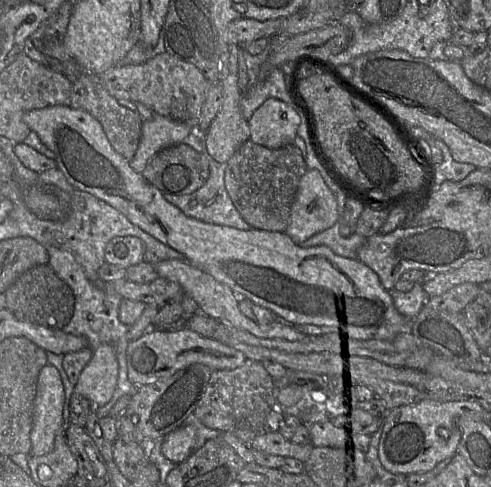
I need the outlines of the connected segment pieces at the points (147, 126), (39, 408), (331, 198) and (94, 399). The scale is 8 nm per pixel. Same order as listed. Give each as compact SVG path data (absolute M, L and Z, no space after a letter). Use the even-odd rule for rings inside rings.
M161 115L143 121L139 146L134 157L129 161L131 168L142 173L155 154L168 146L182 143L190 132L192 128L187 124Z
M46 365L37 381L30 435L31 456L43 456L49 453L53 449L57 434L65 430L64 400L64 386L58 370Z
M308 169L300 179L285 233L294 243L299 244L311 236L329 229L339 218L340 215L335 194L326 185L317 169Z
M102 344L83 369L74 392L87 398L94 408L107 404L117 387L118 359L110 344Z

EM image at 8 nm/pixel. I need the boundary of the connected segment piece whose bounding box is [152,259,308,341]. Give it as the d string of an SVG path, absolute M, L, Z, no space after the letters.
M170 259L160 261L152 265L159 277L175 281L181 286L183 292L190 296L197 303L199 309L198 313L202 313L208 317L227 323L237 329L247 331L259 338L278 338L288 341L296 341L308 338L307 335L304 335L277 322L261 325L256 321L248 319L239 310L237 300L238 296L235 295L228 286L218 282L211 275L199 268L192 266L187 261Z

